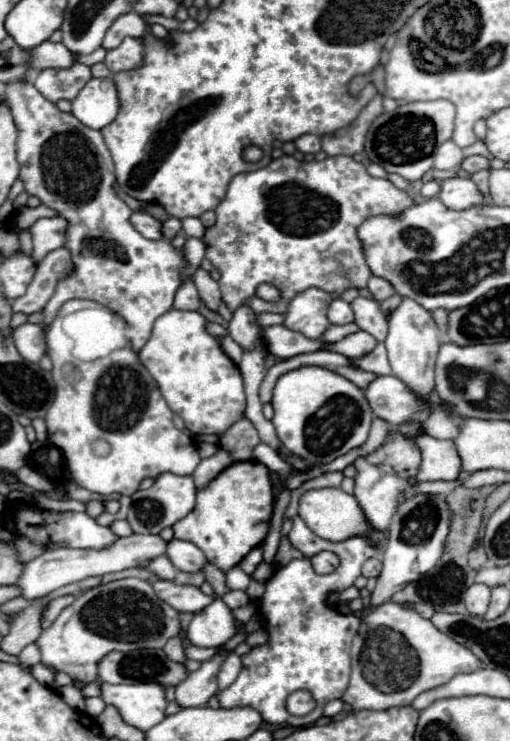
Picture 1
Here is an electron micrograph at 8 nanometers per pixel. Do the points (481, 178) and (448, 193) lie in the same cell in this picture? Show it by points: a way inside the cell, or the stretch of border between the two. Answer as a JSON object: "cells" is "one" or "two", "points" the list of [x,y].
{"cells":"two","points":[[469,176],[470,179],[473,180],[473,182],[475,182],[475,184],[477,185],[479,192],[481,192],[481,194],[484,197],[490,199]]}

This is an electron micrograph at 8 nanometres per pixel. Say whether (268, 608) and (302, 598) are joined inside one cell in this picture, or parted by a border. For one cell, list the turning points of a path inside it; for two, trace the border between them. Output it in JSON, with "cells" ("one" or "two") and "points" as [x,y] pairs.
{"cells":"one","points":[[268,599]]}

